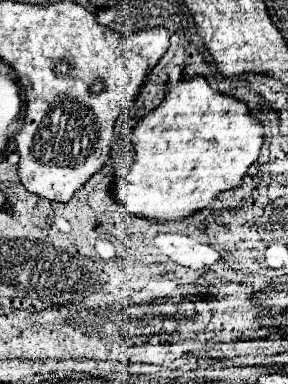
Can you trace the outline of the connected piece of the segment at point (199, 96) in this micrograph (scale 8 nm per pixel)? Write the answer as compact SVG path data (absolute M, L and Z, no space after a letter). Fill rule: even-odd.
M203 77L191 81L179 81L165 101L143 117L131 131L131 145L135 149L133 161L125 161L115 173L113 199L125 207L129 217L145 217L157 223L181 221L197 211L209 207L219 193L241 185L247 169L257 161L263 145L263 125L251 117L247 105L235 97L219 95L211 91Z

